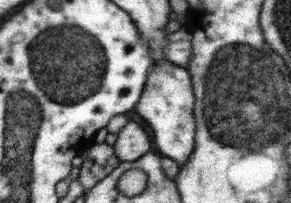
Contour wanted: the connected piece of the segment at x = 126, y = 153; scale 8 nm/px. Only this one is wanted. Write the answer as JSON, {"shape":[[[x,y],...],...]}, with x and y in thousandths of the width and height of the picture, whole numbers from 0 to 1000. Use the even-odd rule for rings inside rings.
{"shape":[[[447,591],[402,655],[405,680],[388,709],[392,754],[412,793],[460,793],[515,749],[515,685],[495,626]]]}

